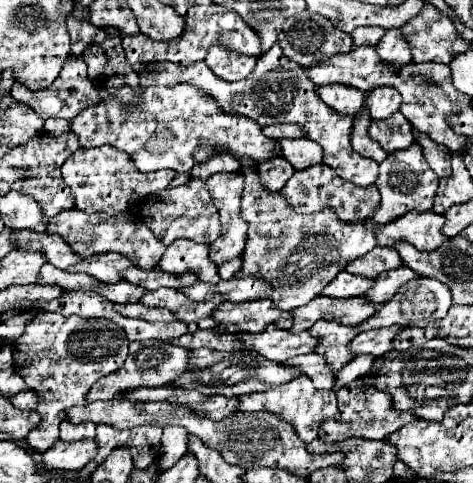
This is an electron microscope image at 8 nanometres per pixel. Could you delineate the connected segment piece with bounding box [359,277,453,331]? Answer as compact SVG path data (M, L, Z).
M419 277L413 281L407 281L391 301L383 303L377 313L363 321L359 325L359 331L367 331L367 329L375 329L375 327L389 327L389 325L401 325L401 327L425 327L429 321L433 319L443 319L451 307L451 293L449 289L437 281L437 279L429 279L429 277Z

